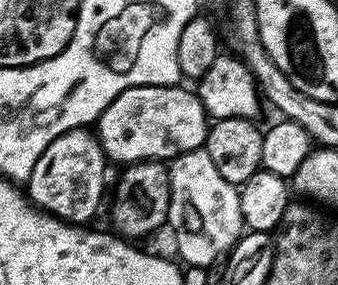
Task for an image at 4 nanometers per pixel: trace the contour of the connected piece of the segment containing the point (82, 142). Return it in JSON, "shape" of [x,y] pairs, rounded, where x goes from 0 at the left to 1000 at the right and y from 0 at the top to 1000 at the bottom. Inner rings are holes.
{"shape":[[[237,453],[228,460],[195,460],[109,551],[109,579],[98,579],[98,607],[80,625],[74,646],[74,681],[95,712],[121,740],[139,740],[148,754],[166,754],[198,782],[225,789],[257,789],[269,765],[293,740],[293,723],[305,712],[305,667],[317,656],[317,586],[322,561],[317,540],[299,523],[290,484],[278,470],[266,474],[266,456]]]}

